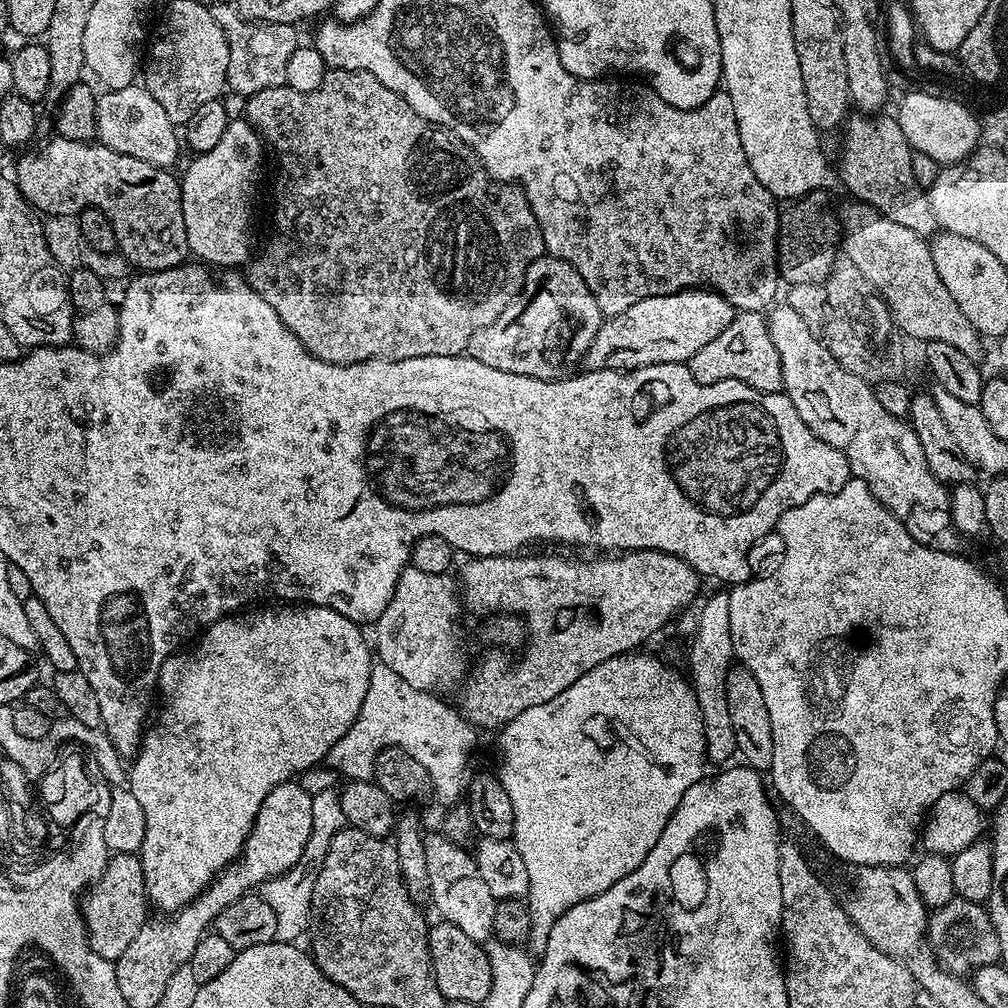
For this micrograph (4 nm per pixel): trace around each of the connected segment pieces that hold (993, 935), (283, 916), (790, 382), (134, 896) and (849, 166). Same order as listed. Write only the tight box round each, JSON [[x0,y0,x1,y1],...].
[[928,895,1000,974],[262,788,346,942],[767,302,952,542],[82,852,150,962],[840,114,938,238]]

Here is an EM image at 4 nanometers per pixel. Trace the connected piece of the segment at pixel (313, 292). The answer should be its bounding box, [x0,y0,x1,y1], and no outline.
[243,68,546,364]

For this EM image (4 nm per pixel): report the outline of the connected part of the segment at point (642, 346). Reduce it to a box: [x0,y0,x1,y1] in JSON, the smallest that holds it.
[583,288,736,372]

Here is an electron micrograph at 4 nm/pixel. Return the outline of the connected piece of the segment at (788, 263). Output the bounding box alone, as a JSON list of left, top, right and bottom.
[778,191,842,285]

